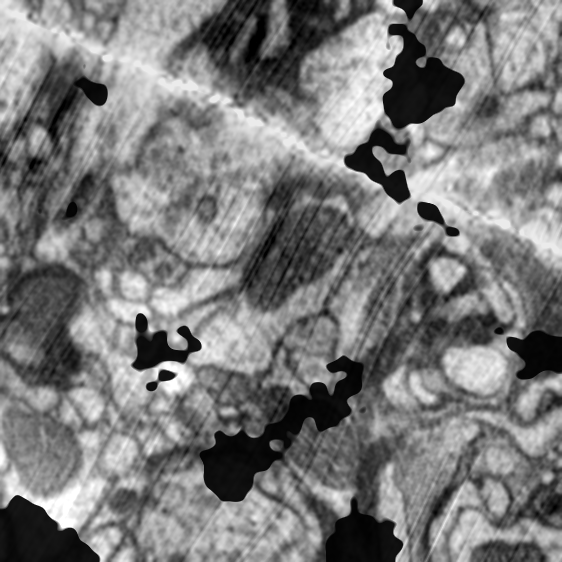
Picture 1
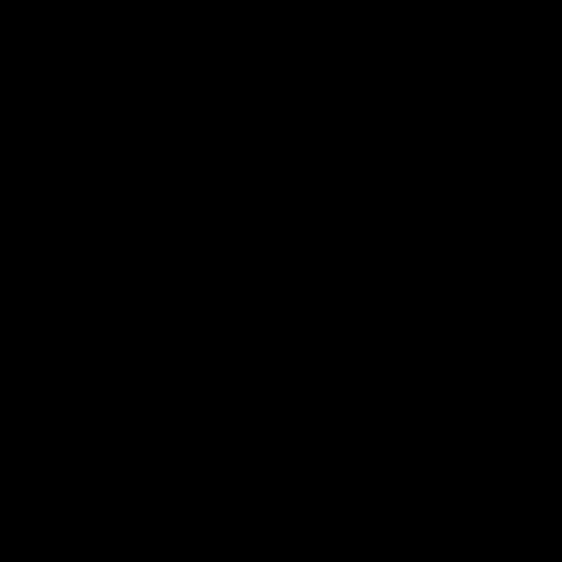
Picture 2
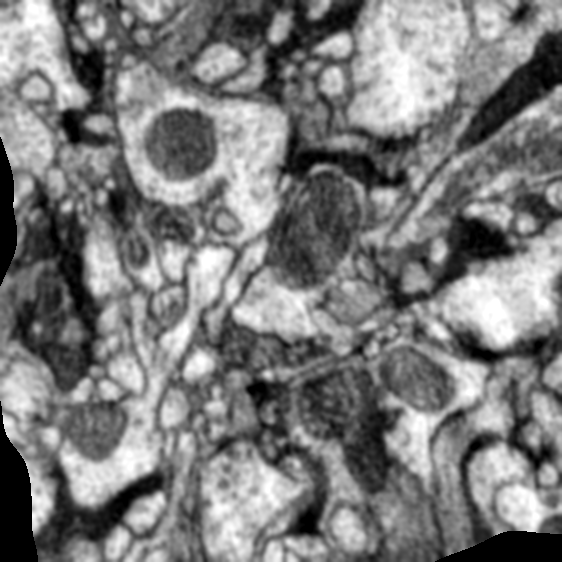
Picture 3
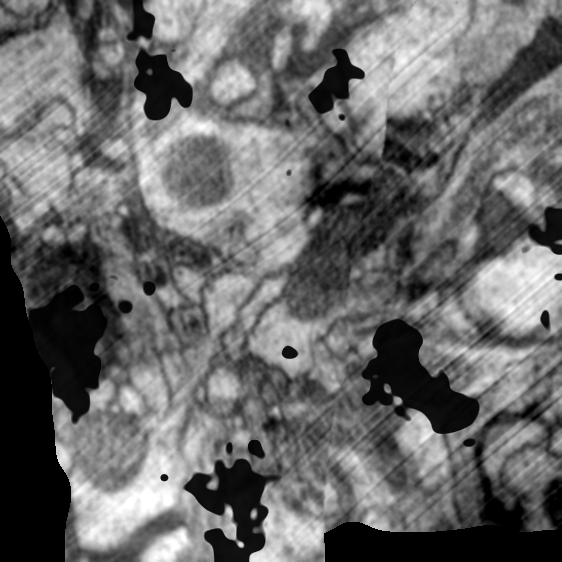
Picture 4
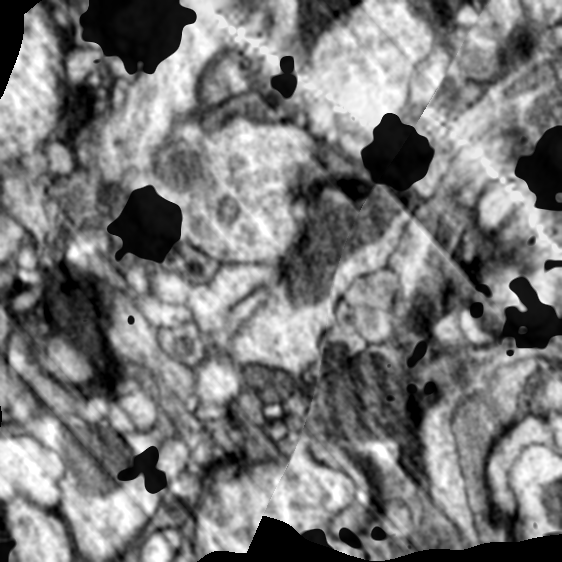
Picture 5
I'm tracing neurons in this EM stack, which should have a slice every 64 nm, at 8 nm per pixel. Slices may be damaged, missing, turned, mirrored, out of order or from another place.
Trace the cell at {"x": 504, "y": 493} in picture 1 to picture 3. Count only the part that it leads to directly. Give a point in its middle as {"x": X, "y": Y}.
{"x": 548, "y": 475}

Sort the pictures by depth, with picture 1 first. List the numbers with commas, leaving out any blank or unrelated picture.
1, 5, 4, 3

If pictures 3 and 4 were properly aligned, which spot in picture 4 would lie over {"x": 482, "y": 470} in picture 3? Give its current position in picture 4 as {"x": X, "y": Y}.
{"x": 496, "y": 443}

